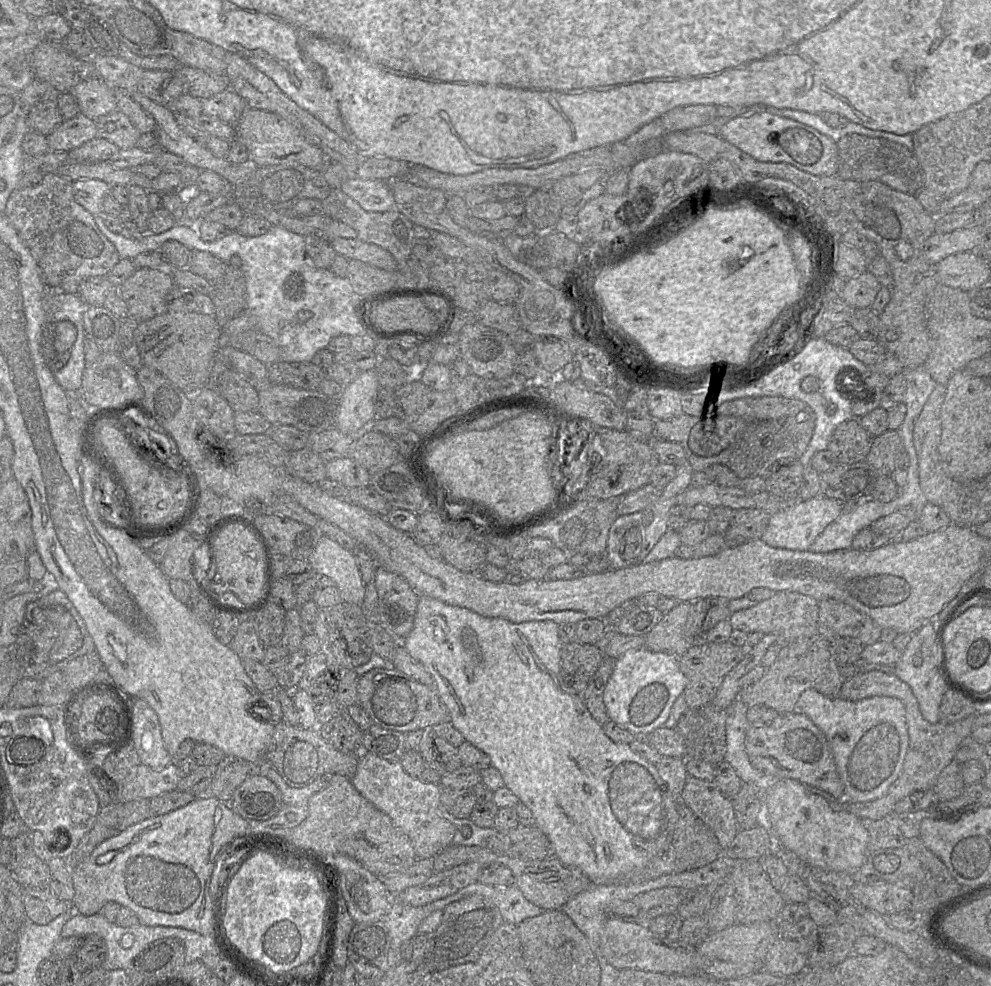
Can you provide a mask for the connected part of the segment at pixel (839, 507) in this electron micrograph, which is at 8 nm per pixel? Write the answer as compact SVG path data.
M822 495L807 500L794 500L782 510L771 512L761 540L773 548L806 551L825 527L844 510L845 505L842 502Z

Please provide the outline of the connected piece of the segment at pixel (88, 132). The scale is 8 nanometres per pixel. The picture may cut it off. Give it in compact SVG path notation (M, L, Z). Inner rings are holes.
M80 112L77 116L64 120L47 137L49 151L69 152L97 137L94 119Z

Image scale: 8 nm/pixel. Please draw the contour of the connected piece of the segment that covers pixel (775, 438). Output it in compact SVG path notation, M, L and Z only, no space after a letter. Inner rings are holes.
M778 396L743 397L726 401L715 409L697 415L681 414L672 419L655 420L654 436L677 442L684 449L686 460L693 471L704 471L713 464L730 468L739 479L765 476L773 463L784 458L800 458L806 450L814 428L816 415L805 402Z

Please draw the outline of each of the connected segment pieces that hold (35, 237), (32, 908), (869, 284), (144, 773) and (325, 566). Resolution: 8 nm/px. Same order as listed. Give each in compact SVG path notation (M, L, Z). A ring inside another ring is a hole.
M44 173L38 184L19 187L12 192L4 214L53 291L78 294L83 281L107 276L121 259L115 246L98 228L94 216L75 201L73 181L69 178Z
M22 887L22 901L26 919L38 924L46 924L71 910L71 902L59 899L49 888Z
M866 271L841 285L841 299L854 309L869 308L881 287L877 279Z
M171 762L162 770L140 763L133 767L122 782L120 801L151 799L176 790L183 777L177 763Z
M322 536L307 561L316 574L327 576L337 584L342 601L362 604L365 586L355 553Z

